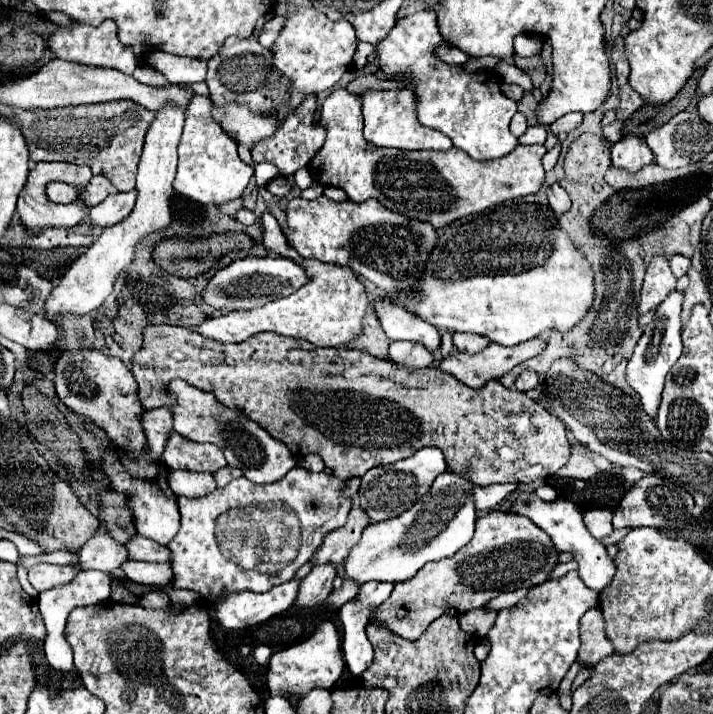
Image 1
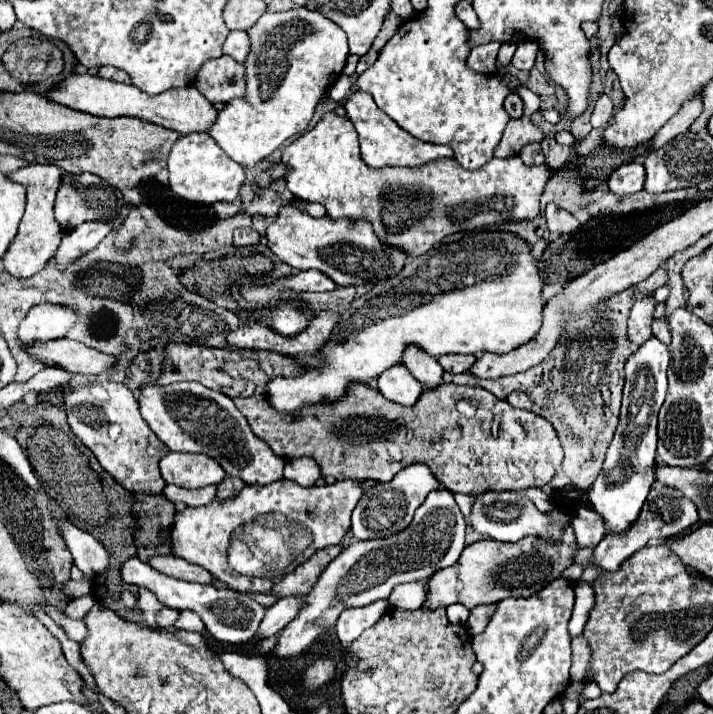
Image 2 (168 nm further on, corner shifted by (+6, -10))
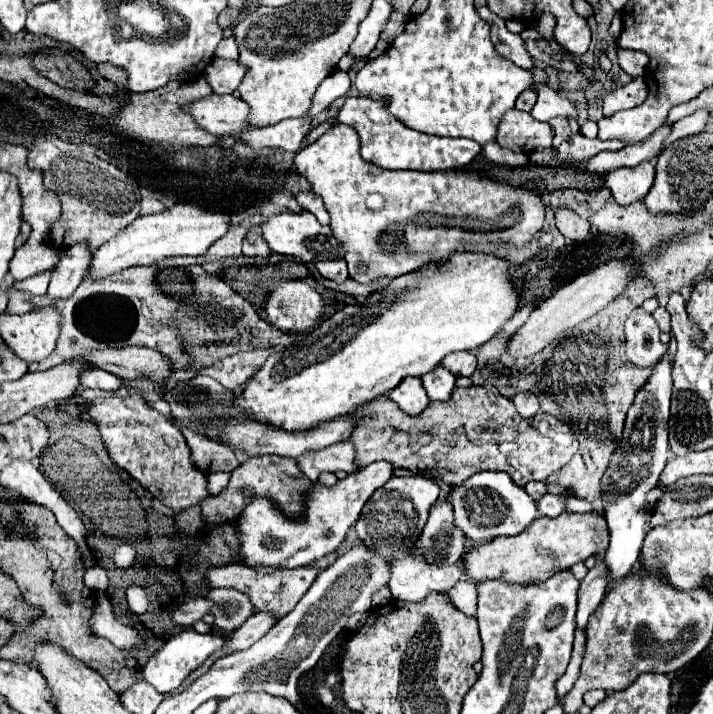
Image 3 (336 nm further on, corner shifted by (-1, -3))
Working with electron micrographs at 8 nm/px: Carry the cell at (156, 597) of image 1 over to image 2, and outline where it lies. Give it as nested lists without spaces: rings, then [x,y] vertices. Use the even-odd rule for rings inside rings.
[[[167,606],[161,608],[157,614],[155,614],[155,620],[157,620],[157,626],[161,628],[171,628],[173,622],[177,620],[177,610],[169,610]]]

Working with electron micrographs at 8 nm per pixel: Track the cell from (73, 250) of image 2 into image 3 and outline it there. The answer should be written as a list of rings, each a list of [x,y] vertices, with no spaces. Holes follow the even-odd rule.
[[[84,243],[64,249],[58,265],[52,271],[52,281],[48,287],[48,297],[52,299],[70,299],[84,275],[88,273],[92,253]]]

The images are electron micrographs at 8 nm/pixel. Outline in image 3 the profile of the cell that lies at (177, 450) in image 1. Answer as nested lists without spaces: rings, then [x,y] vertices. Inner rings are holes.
[[[190,429],[184,431],[186,443],[192,451],[192,459],[200,471],[234,471],[240,463],[234,455],[234,451],[228,445],[222,445],[218,441],[212,441],[208,437],[200,437],[198,433],[192,433]]]

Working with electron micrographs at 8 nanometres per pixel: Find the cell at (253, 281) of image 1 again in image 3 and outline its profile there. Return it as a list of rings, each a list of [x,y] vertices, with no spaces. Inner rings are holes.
[[[326,259],[326,261],[318,261],[316,269],[320,271],[320,275],[324,279],[336,281],[336,283],[344,283],[348,279],[348,271],[346,271],[346,263],[344,259]]]

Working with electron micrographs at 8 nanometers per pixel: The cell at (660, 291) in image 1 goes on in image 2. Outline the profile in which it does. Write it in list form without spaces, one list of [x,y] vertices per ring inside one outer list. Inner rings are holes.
[[[649,294],[647,298],[641,298],[633,304],[631,308],[631,316],[629,316],[629,324],[627,324],[627,334],[629,340],[633,344],[633,348],[639,348],[643,342],[647,342],[653,334],[651,334],[651,320],[653,320],[653,312],[655,312],[655,296]]]

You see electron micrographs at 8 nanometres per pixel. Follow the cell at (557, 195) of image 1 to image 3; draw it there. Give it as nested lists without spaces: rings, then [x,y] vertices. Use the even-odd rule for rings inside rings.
[[[560,207],[556,211],[556,227],[570,241],[586,241],[592,233],[590,223],[566,207]]]

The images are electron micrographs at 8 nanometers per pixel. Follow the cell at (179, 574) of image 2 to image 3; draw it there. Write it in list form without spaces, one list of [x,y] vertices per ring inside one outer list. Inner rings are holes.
[[[226,565],[226,567],[212,569],[206,577],[212,583],[212,587],[238,589],[238,591],[246,593],[248,599],[252,601],[252,607],[254,607],[256,613],[264,611],[264,613],[272,613],[276,619],[282,619],[284,615],[288,615],[296,607],[296,603],[308,591],[308,587],[316,579],[316,575],[318,575],[318,569],[310,567],[310,565],[296,567],[296,569],[278,569],[270,575],[262,575],[262,573],[258,573],[256,569],[252,569],[248,565]]]

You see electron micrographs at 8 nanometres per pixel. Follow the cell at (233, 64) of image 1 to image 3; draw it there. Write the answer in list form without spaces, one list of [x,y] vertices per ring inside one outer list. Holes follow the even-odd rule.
[[[212,59],[212,63],[204,69],[204,77],[216,95],[228,95],[234,93],[244,79],[244,67],[238,61]]]

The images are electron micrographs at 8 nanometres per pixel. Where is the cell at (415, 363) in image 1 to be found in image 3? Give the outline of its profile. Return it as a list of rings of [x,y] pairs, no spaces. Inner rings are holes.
[[[418,377],[404,379],[388,397],[394,399],[394,403],[404,413],[408,413],[412,417],[420,415],[428,407],[428,403],[430,403],[430,399],[428,399],[428,395],[426,395],[426,391],[422,387],[422,381]]]

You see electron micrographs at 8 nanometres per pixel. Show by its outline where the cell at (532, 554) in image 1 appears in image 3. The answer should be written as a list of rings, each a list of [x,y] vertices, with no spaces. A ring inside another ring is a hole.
[[[604,511],[592,513],[562,513],[554,519],[540,517],[526,531],[514,537],[496,537],[492,541],[480,543],[468,551],[464,565],[468,577],[474,581],[486,579],[504,579],[508,583],[528,585],[550,579],[554,573],[570,569],[574,563],[586,561],[592,555],[604,555],[608,549],[608,525],[604,519]]]

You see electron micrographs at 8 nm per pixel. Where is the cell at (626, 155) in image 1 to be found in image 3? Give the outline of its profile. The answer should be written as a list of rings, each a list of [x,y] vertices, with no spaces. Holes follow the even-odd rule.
[[[644,161],[636,167],[620,167],[610,171],[604,179],[604,185],[610,189],[612,197],[620,205],[630,205],[644,199],[654,183],[654,165]]]

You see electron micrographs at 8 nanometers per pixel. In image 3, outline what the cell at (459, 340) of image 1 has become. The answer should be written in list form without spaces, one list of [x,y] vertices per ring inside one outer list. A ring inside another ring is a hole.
[[[458,351],[458,353],[452,353],[452,355],[446,355],[442,365],[454,373],[456,377],[470,377],[476,369],[476,357],[470,353],[470,351]]]

